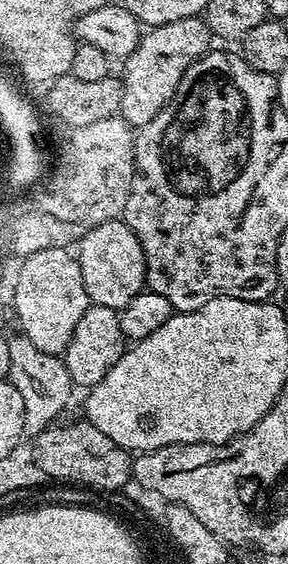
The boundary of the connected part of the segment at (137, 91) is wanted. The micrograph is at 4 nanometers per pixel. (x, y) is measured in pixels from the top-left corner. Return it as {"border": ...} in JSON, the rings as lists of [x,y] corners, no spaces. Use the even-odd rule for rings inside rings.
{"border":[[[201,17],[172,20],[168,24],[149,27],[136,48],[125,58],[123,66],[126,67],[120,73],[120,117],[125,125],[141,128],[148,124],[148,120],[152,120],[152,116],[156,116],[156,112],[168,104],[186,69],[211,49],[210,42],[211,32]]]}

